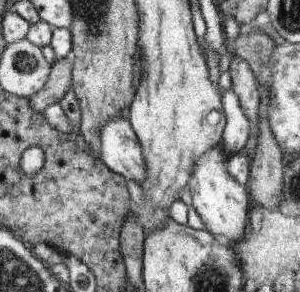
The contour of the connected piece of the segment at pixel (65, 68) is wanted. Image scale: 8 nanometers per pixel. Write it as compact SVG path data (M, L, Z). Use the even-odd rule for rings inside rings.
M71 56L54 63L51 79L48 80L47 86L29 98L36 113L43 112L48 106L59 103L68 94L68 90L72 87L72 70L74 70L74 62Z

